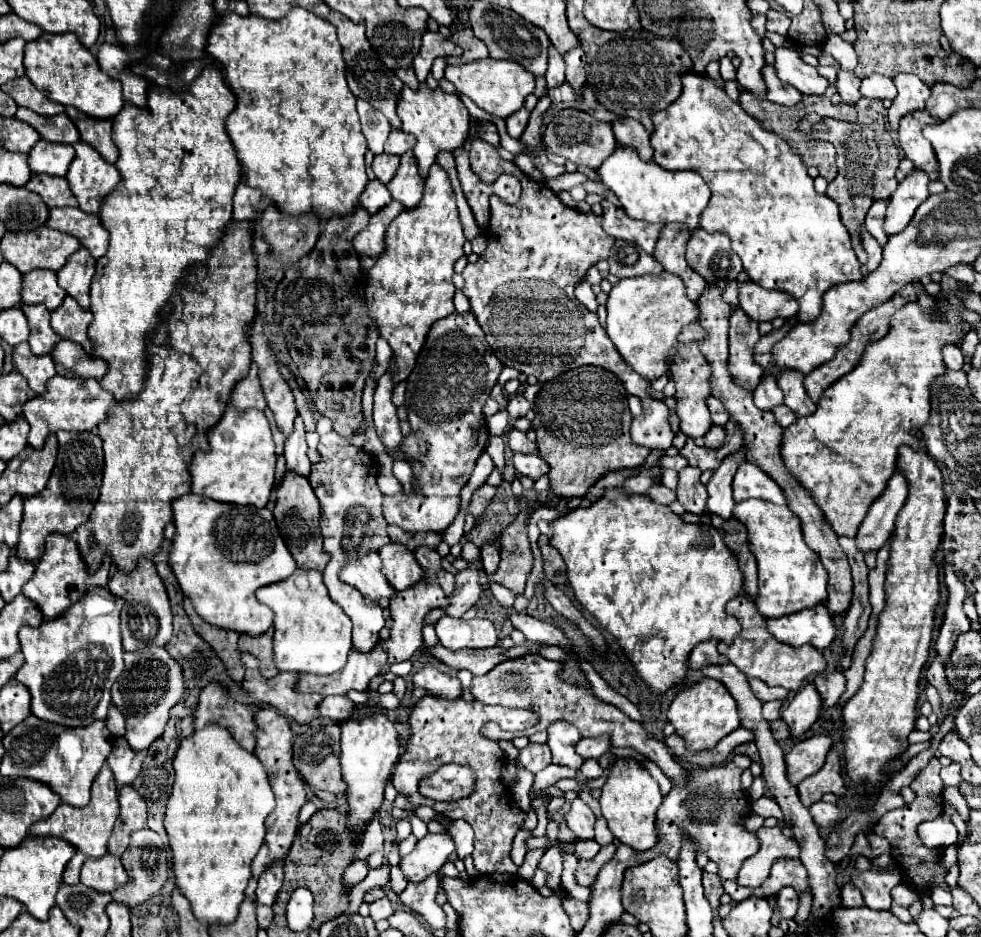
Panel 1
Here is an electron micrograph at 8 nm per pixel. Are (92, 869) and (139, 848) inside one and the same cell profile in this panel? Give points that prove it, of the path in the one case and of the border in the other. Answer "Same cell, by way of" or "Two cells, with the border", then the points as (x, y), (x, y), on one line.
Two cells, with the border (111, 894), (116, 889), (120, 889), (123, 886), (126, 886), (128, 882), (128, 876), (125, 867), (121, 862), (121, 859)

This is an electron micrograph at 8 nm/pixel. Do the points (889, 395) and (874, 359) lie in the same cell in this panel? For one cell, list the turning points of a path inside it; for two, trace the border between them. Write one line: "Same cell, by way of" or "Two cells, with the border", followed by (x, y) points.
Same cell, by way of (876, 379)

